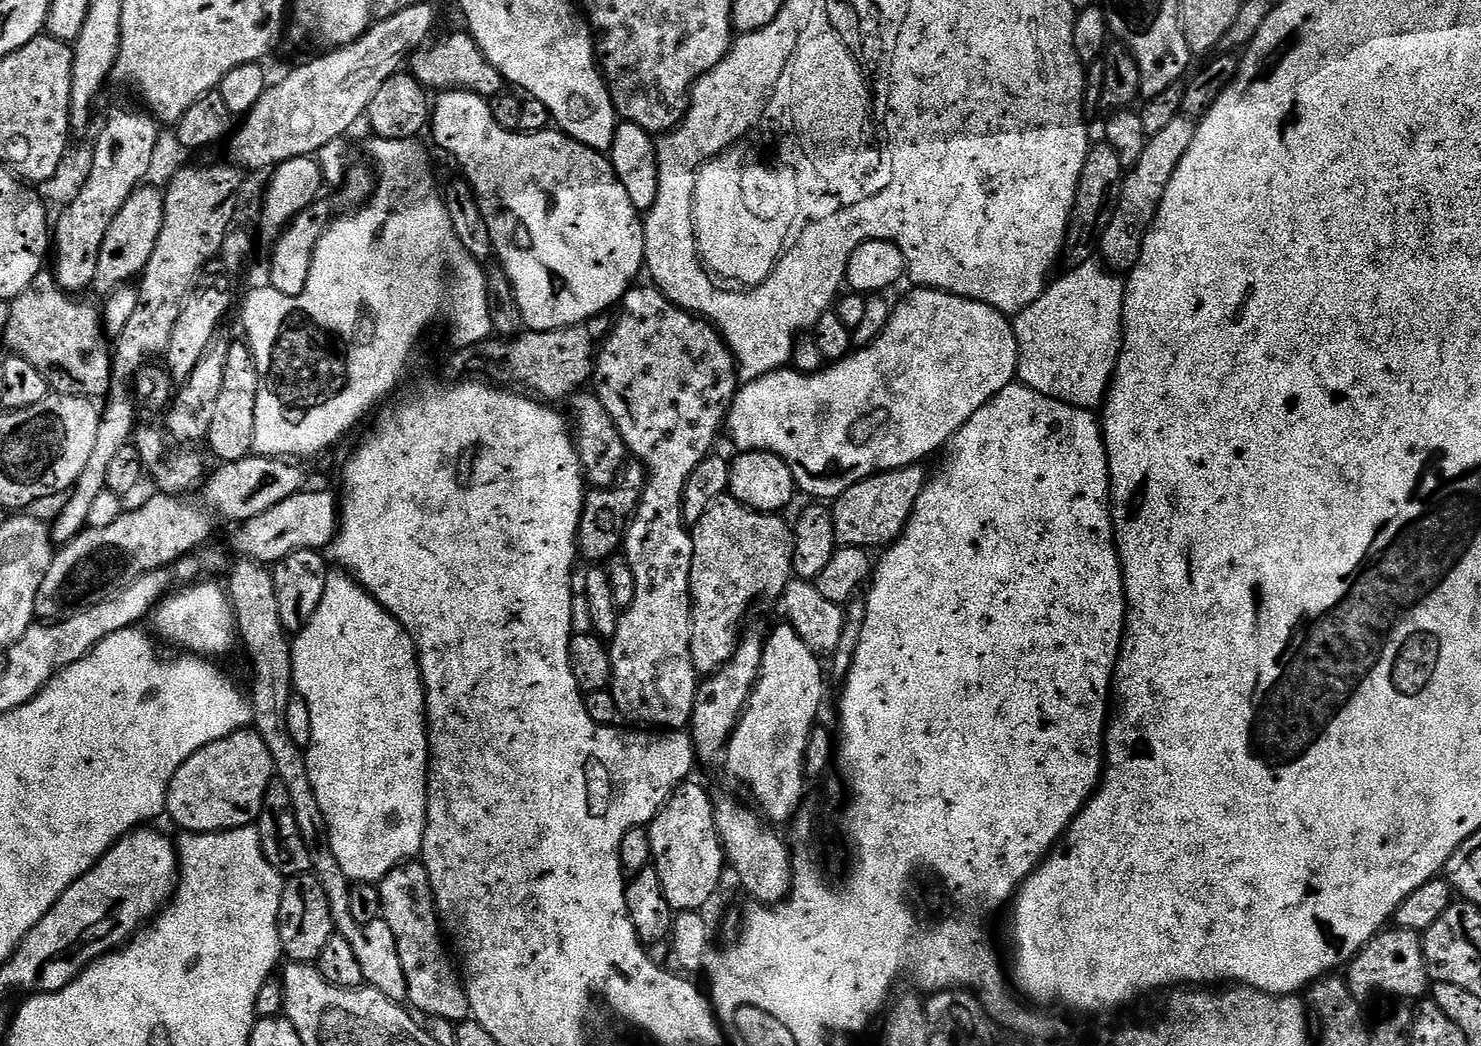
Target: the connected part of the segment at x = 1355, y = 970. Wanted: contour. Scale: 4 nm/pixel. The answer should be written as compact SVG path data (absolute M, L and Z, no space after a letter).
M1389 927L1381 930L1347 965L1348 989L1357 1000L1364 1002L1371 992L1385 992L1388 996L1416 996L1429 991L1430 981L1424 968L1424 941L1417 933Z

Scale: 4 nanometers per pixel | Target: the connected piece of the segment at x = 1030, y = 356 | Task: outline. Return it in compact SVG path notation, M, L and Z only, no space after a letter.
M1096 258L1075 265L1061 280L1055 280L1045 287L1034 303L1015 317L1018 380L1027 388L1038 390L1038 394L1073 404L1075 408L1096 410L1107 397L1120 357L1120 347L1124 345L1125 281Z

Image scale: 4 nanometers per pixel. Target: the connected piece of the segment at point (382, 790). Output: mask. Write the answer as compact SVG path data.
M343 570L329 571L326 591L322 593L322 602L318 602L318 610L314 610L314 618L310 618L308 625L301 632L295 633L292 640L292 686L295 695L301 696L306 706L310 706L310 742L304 761L310 774L314 797L321 806L323 827L328 827L328 844L332 847L332 856L348 882L379 885L380 881L386 878L386 874L390 874L402 864L415 861L424 851L430 759L428 707L424 701L424 680L420 677L420 661L416 655L414 642L408 631L357 580L352 579Z

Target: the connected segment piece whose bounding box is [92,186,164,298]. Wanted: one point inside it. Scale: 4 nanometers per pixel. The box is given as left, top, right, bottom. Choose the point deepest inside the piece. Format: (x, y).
(128, 244)

